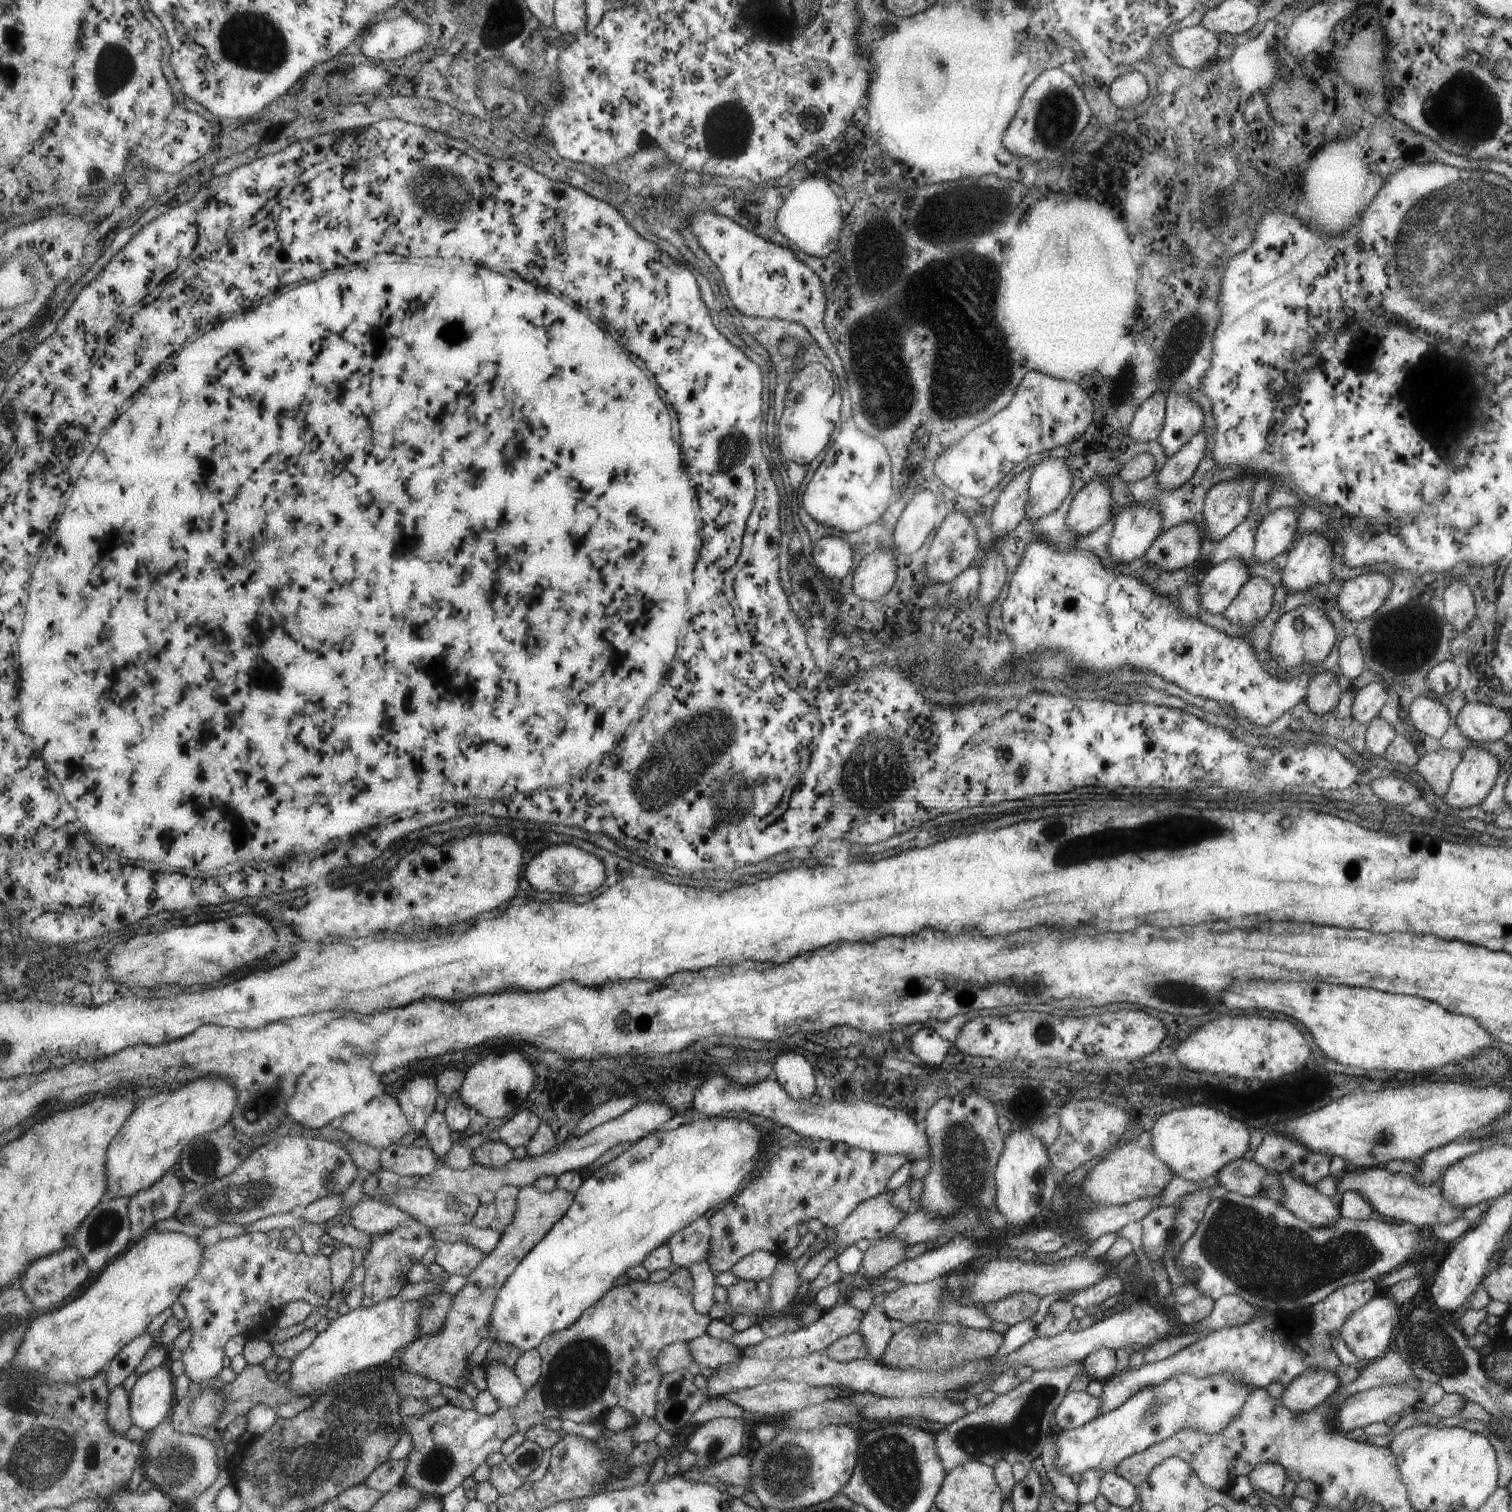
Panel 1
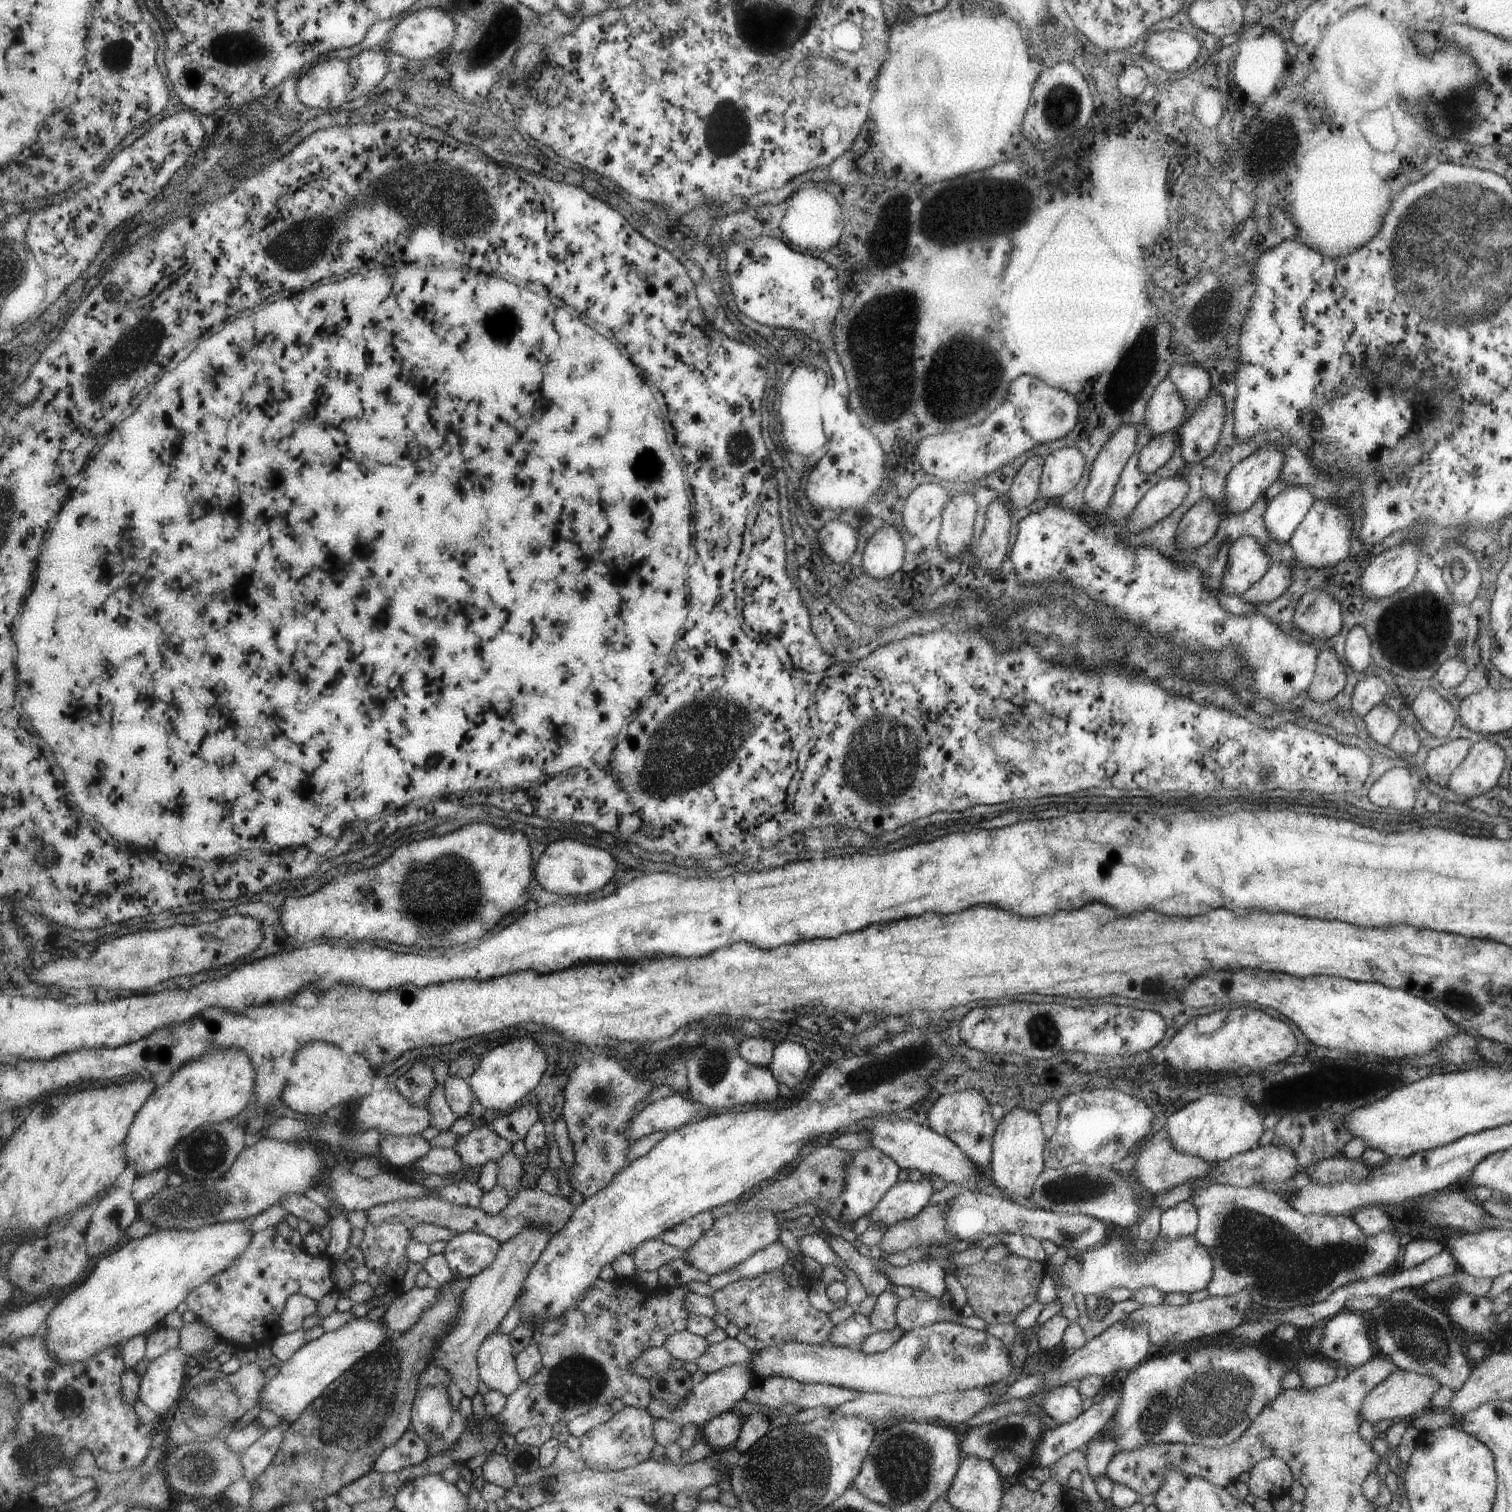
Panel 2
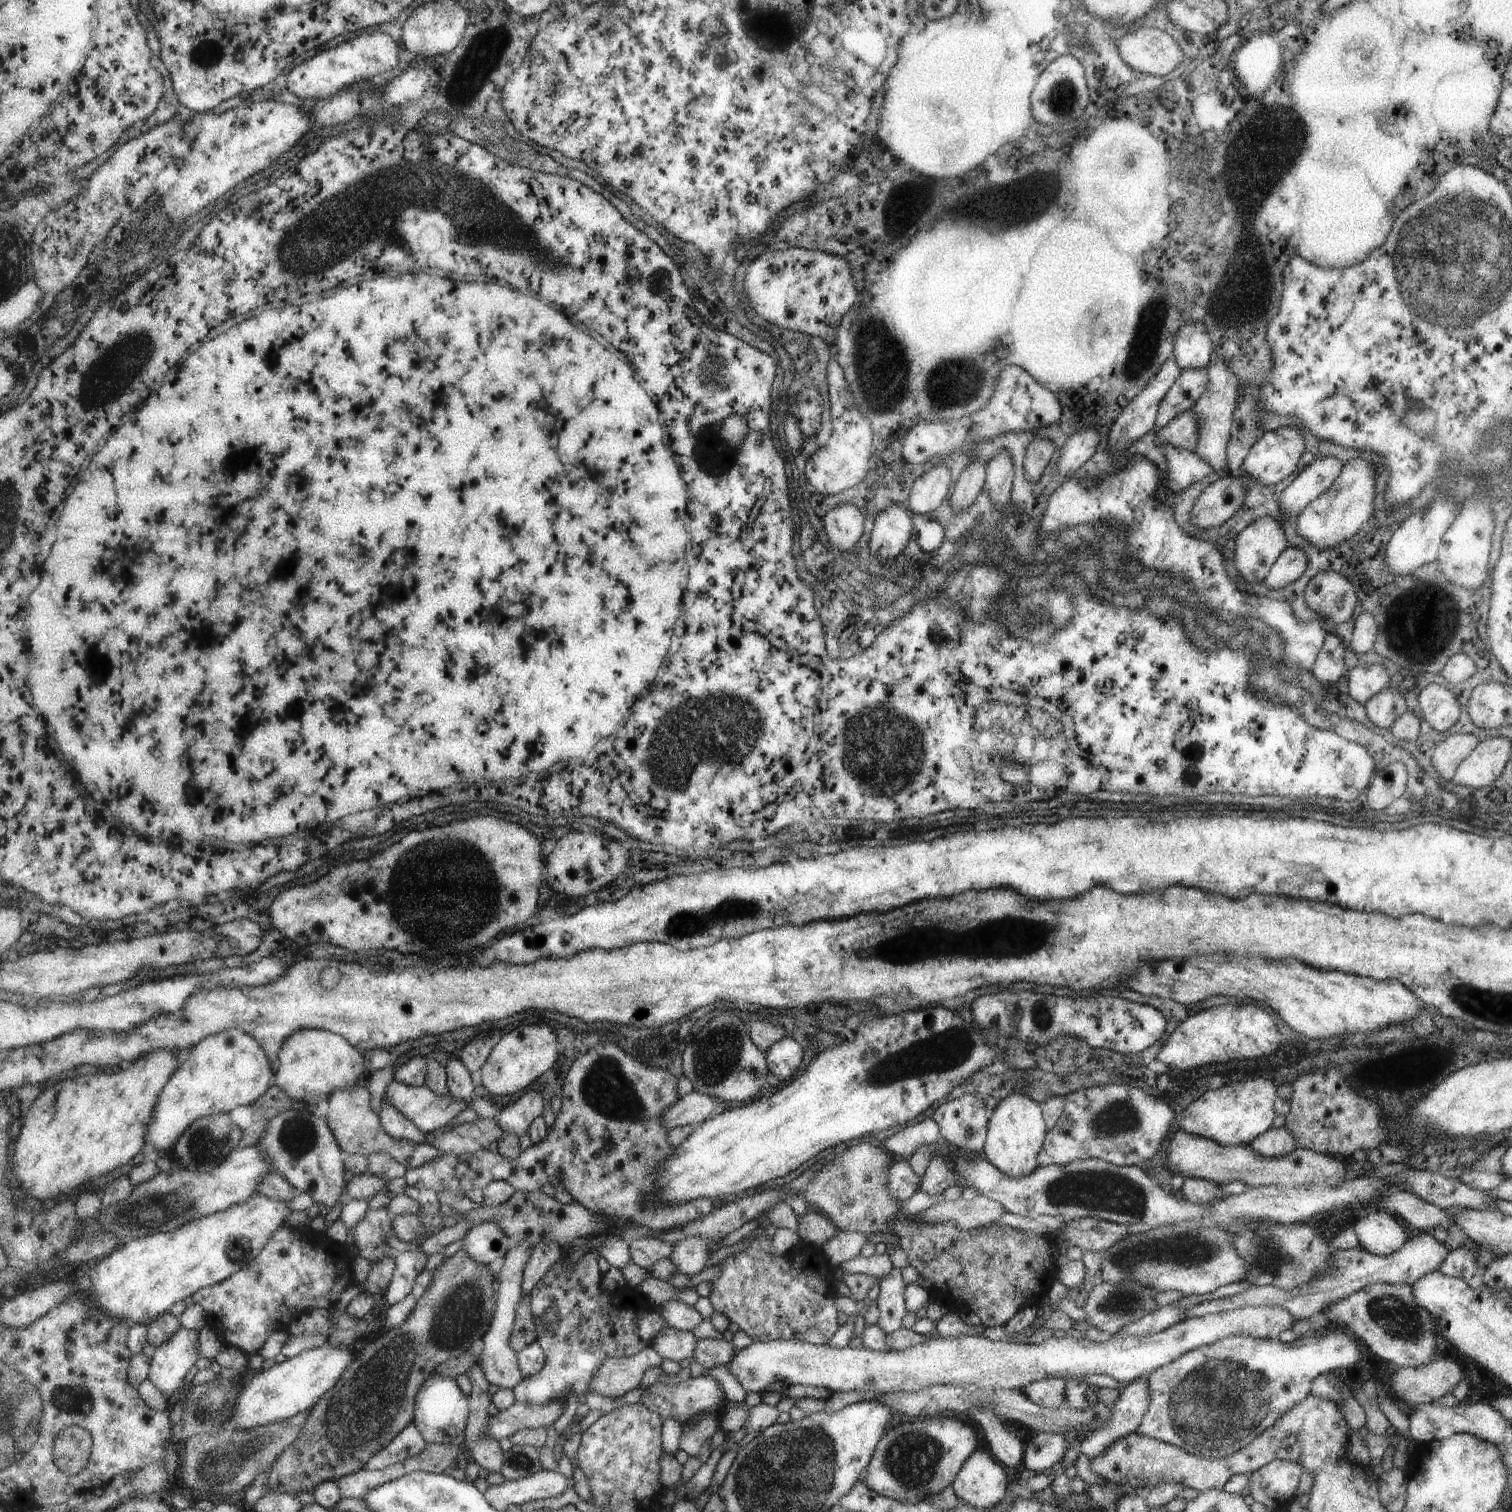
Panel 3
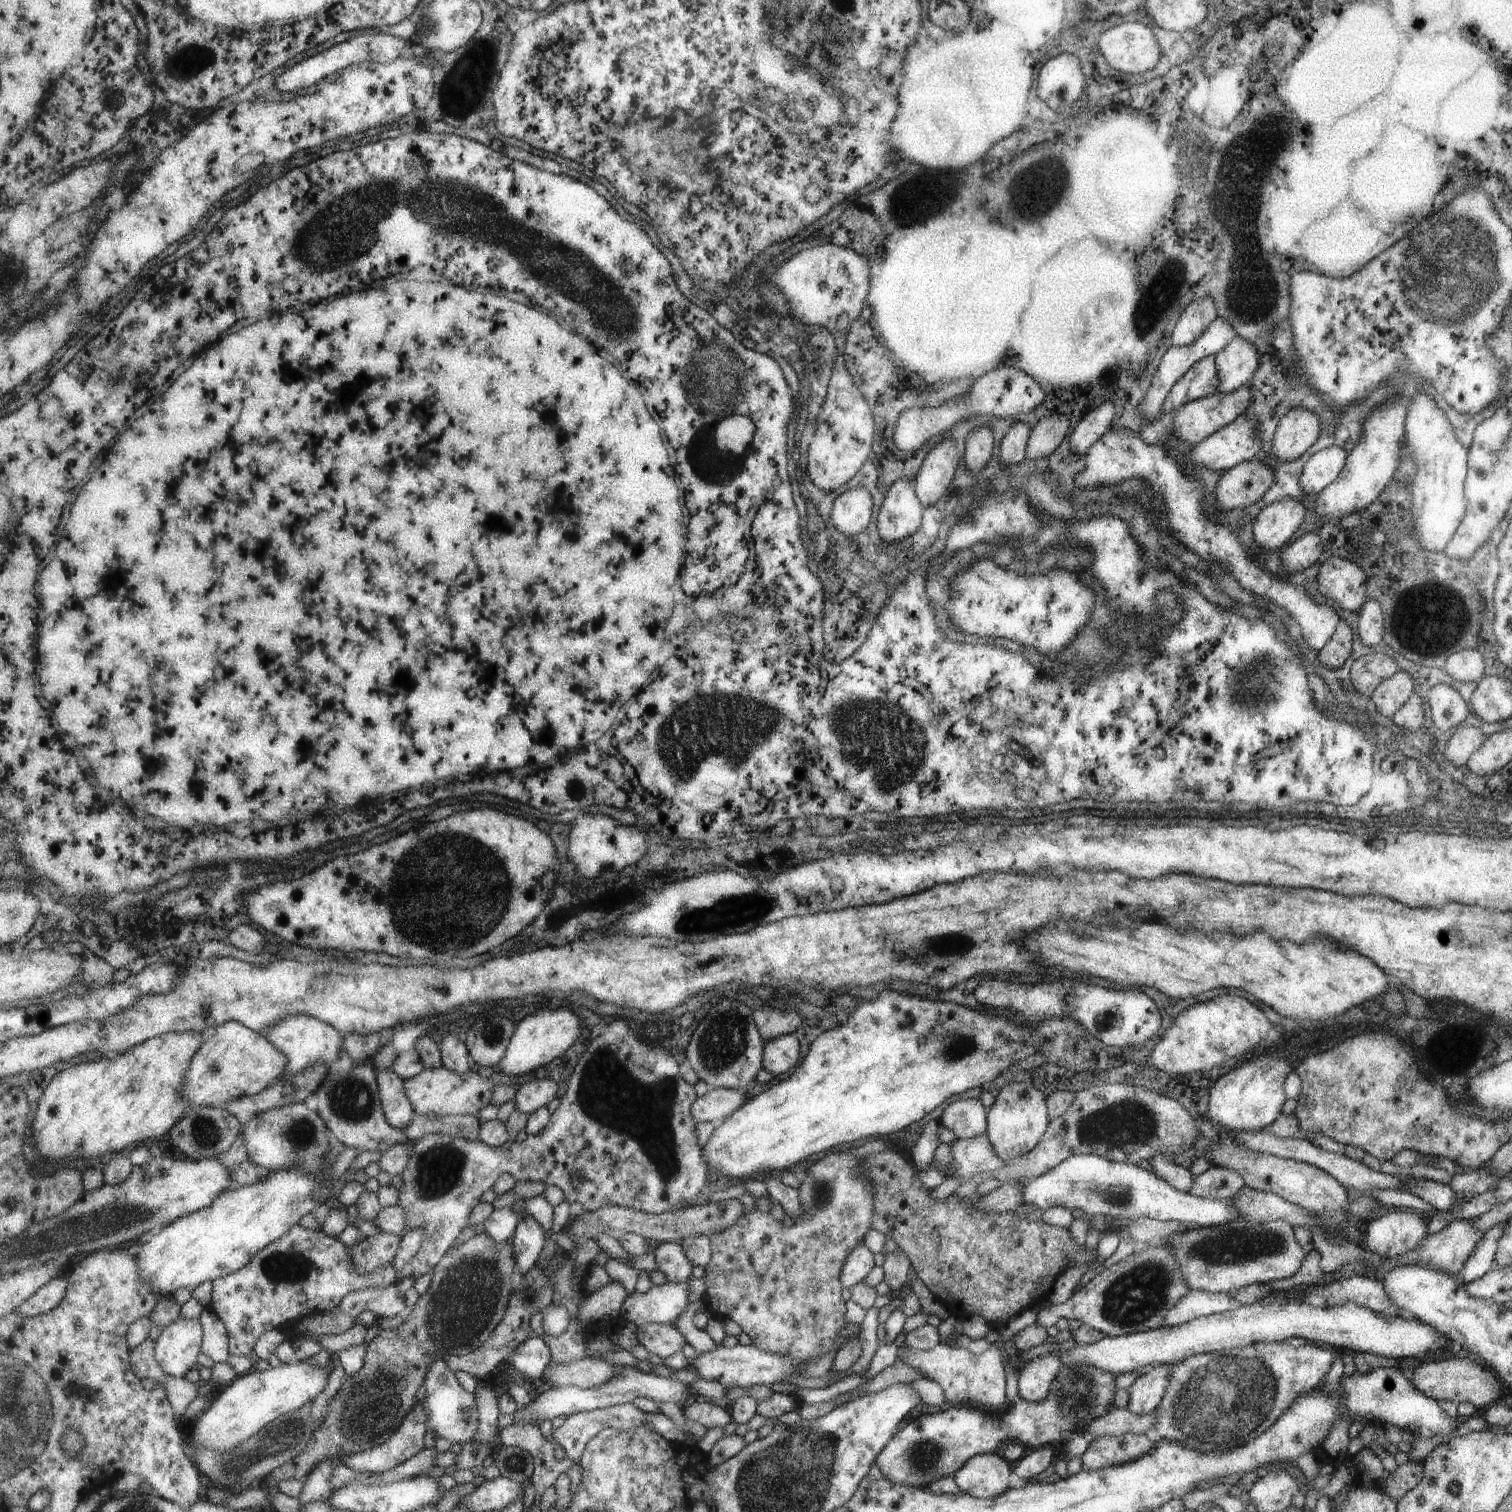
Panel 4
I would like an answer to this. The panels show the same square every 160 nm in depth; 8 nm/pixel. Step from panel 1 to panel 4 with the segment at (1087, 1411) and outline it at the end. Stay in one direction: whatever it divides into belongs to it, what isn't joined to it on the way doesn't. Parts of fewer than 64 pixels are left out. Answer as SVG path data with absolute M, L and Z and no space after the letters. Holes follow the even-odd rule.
M1052 1352L1037 1356L1018 1372L1018 1396L1027 1402L1041 1402L1050 1394L1050 1388L1055 1383L1056 1376L1062 1368L1061 1360Z

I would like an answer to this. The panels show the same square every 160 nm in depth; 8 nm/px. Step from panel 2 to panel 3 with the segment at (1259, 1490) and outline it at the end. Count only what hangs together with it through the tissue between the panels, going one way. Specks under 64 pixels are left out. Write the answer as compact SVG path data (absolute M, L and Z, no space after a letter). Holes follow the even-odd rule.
M1271 1460L1249 1474L1248 1486L1254 1502L1263 1504L1267 1511L1286 1509L1296 1497L1301 1466L1285 1460Z

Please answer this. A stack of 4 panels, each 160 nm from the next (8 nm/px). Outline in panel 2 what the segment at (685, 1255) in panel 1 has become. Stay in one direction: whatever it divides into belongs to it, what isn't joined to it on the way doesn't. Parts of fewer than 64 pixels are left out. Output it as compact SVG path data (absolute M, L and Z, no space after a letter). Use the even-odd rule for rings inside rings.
M710 1211L692 1216L690 1219L677 1223L675 1227L666 1230L660 1239L686 1251L714 1227L716 1219Z

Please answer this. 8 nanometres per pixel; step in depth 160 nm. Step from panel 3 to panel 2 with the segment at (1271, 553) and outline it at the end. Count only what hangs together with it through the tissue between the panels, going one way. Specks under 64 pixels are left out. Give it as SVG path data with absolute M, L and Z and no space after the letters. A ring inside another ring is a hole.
M1252 536L1237 537L1228 548L1220 588L1224 594L1240 595L1270 567L1269 555Z

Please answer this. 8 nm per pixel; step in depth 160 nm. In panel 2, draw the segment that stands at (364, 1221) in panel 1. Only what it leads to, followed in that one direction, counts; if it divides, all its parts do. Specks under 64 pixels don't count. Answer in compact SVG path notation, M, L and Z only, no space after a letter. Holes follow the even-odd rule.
M523 1188L496 1215L485 1212L485 1209L481 1207L456 1205L437 1197L415 1197L374 1206L368 1210L367 1218L368 1222L374 1225L380 1225L384 1222L402 1222L407 1226L414 1227L423 1223L433 1223L450 1228L455 1234L467 1231L479 1231L504 1243L516 1237L525 1227L528 1229L529 1227L539 1227L540 1229L549 1231L551 1234L558 1233L564 1226L567 1226L575 1211L576 1206L571 1204L571 1200L568 1197L552 1195L537 1188Z

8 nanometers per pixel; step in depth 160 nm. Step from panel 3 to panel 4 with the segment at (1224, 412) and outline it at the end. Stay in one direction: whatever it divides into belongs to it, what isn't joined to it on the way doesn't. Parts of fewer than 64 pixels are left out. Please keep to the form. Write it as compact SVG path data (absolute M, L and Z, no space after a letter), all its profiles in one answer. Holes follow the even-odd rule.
M1235 335L1219 352L1214 354L1217 369L1217 393L1230 393L1250 380L1258 367L1256 346Z

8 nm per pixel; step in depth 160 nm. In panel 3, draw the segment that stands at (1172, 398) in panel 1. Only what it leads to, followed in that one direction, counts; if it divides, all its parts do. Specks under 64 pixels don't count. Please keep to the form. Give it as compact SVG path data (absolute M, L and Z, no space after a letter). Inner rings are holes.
M1190 322L1178 328L1173 354L1181 371L1206 368L1212 351L1207 330L1201 322Z

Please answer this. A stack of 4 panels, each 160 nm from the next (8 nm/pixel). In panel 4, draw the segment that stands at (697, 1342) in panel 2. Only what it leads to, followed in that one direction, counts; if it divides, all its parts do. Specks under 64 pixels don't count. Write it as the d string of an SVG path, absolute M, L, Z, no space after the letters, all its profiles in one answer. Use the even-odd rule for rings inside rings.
M665 1323L643 1324L639 1328L638 1338L644 1348L663 1359L683 1350L687 1338L679 1332L676 1325Z

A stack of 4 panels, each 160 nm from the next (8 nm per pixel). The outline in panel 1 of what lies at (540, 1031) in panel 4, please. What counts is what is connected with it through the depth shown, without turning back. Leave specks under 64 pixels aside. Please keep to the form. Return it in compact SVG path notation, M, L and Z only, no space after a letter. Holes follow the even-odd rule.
M509 1050L505 1054L489 1054L466 1072L465 1081L458 1095L471 1110L486 1118L507 1119L519 1111L520 1104L529 1098L535 1078L537 1076L533 1064L521 1052Z

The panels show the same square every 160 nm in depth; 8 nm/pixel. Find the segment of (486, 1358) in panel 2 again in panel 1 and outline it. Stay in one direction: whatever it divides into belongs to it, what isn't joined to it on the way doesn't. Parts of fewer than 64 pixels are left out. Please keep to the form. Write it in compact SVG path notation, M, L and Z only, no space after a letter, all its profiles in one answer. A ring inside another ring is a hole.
M489 1362L485 1370L488 1391L497 1398L501 1409L515 1408L525 1396L528 1389L523 1386L514 1370L507 1368L503 1362Z

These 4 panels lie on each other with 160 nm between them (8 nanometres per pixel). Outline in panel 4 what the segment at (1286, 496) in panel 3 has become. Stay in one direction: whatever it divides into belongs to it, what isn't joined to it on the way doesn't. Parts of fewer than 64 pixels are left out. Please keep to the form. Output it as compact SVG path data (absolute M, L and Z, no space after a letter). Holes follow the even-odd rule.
M1328 446L1315 451L1305 461L1299 488L1303 494L1318 495L1330 482L1337 478L1348 454L1339 446Z

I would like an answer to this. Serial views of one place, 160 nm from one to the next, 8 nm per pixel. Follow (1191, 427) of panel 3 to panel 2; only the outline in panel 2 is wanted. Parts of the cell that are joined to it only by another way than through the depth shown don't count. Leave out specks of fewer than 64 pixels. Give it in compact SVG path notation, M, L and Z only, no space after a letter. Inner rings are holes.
M1176 431L1151 436L1149 442L1140 450L1137 468L1147 474L1163 466L1175 450L1176 438Z

